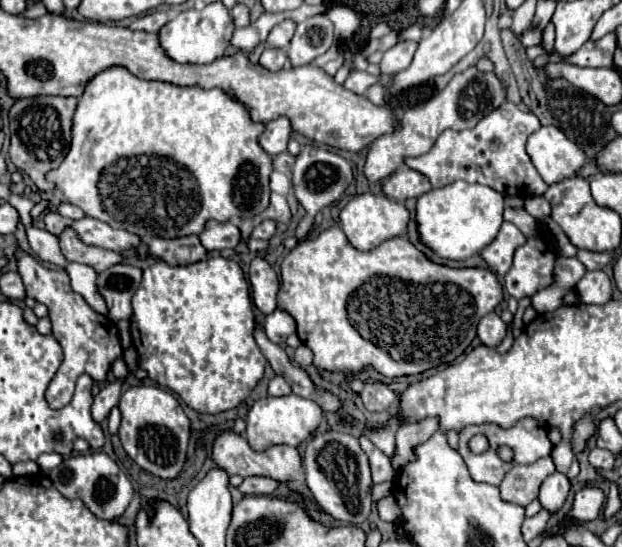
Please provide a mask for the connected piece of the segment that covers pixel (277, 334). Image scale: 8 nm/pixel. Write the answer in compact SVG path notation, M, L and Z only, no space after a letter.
M277 307L271 315L267 315L263 329L265 329L265 335L267 335L273 343L281 345L281 343L285 343L285 339L295 331L295 319L293 319L287 311L283 311L283 309Z

